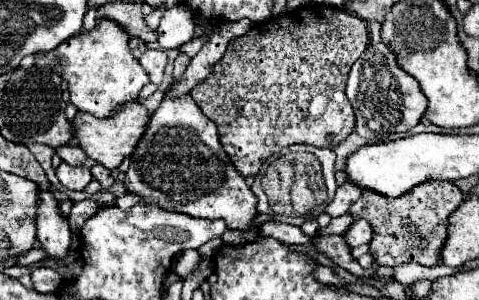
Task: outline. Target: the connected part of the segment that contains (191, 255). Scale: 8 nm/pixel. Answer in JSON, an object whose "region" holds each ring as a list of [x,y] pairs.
{"region":[[[185,250],[179,258],[177,258],[177,262],[175,262],[175,266],[173,266],[173,272],[177,274],[177,276],[181,276],[181,278],[187,278],[187,276],[191,276],[197,268],[199,268],[199,264],[201,264],[201,254],[197,252],[197,250]]]}

